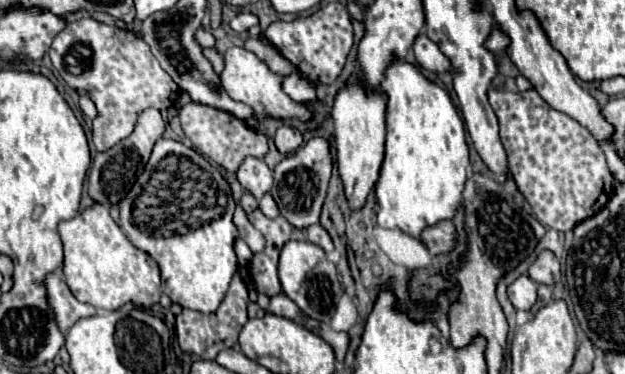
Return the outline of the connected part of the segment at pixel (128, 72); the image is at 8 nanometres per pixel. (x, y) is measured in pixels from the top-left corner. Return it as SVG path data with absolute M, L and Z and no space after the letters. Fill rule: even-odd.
M93 18L73 20L65 26L65 30L61 30L61 34L53 38L47 54L63 80L95 102L99 110L99 116L93 120L93 144L97 152L105 152L117 142L125 140L133 132L135 122L145 108L169 108L179 96L179 86L159 66L147 42L131 30L107 26ZM77 40L81 40L91 52L87 56L77 56L81 74L73 74L67 68L67 56Z

